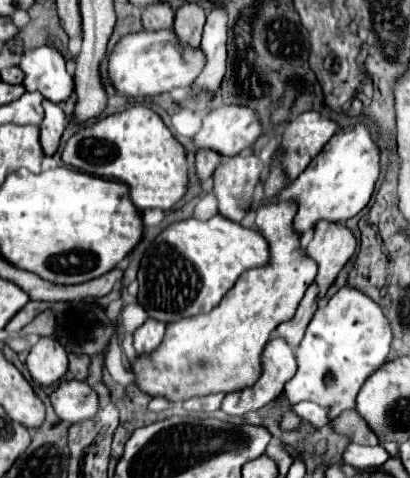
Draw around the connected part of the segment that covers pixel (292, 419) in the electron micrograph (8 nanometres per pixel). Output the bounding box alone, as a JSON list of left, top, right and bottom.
[279,412,303,432]

